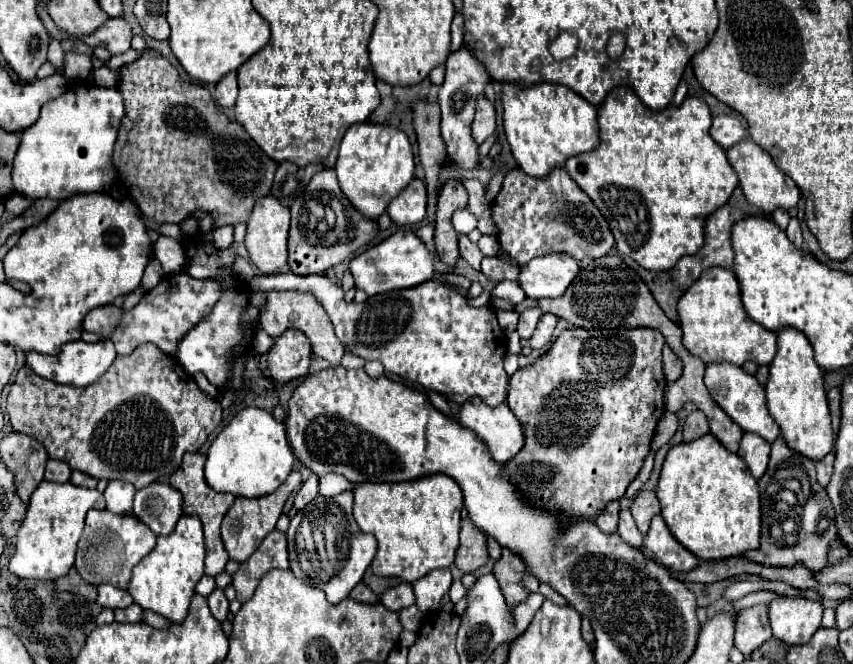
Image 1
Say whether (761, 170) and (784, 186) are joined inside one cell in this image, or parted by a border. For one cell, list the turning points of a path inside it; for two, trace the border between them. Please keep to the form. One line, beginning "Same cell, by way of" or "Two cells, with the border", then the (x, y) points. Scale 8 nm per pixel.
Same cell, by way of (770, 174)

